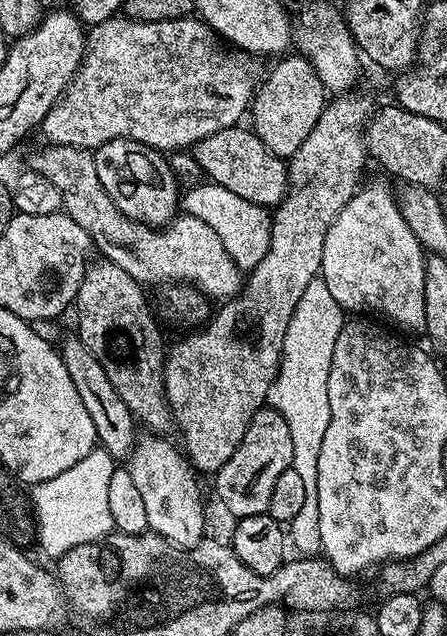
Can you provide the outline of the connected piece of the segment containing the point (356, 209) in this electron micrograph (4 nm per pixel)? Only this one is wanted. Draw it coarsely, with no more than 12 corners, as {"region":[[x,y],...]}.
{"region":[[365,183],[327,231],[342,310],[425,328],[426,250],[394,190]]}

